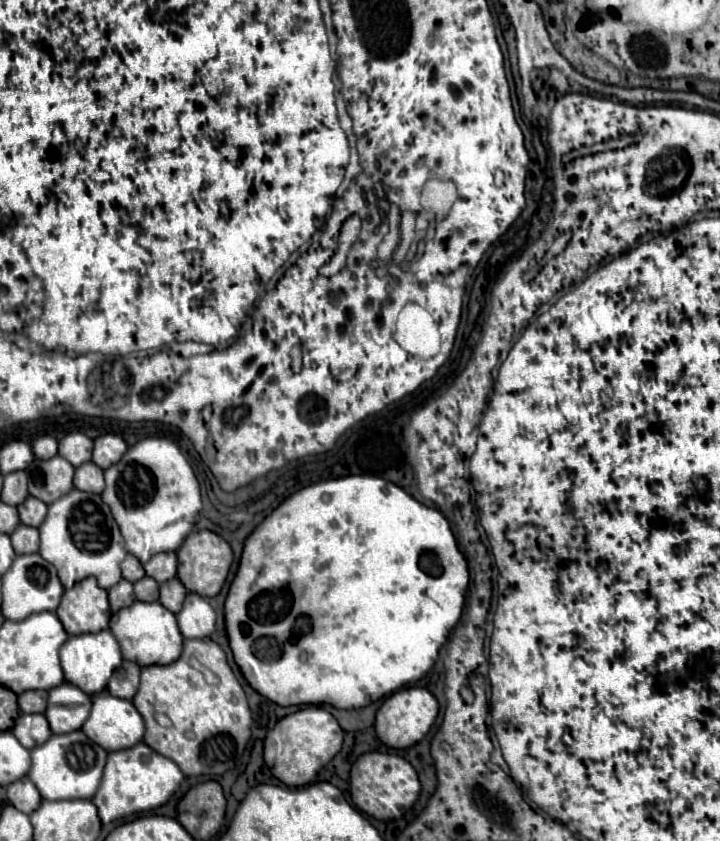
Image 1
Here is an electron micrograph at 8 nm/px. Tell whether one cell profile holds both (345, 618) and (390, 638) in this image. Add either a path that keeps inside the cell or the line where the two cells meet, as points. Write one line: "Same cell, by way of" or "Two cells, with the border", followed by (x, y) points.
Same cell, by way of (367, 625)

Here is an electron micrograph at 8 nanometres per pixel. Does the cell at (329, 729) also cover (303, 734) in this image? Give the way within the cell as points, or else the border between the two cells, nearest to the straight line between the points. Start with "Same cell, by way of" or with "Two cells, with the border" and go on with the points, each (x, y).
Same cell, by way of (316, 734)

